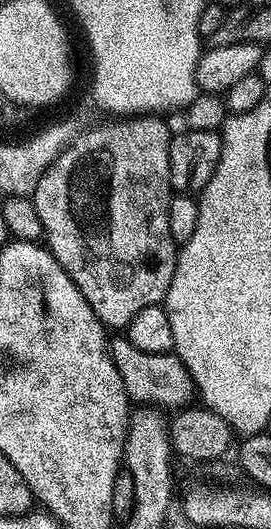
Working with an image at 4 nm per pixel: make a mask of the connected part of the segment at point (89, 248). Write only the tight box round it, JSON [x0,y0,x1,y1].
[31,114,179,330]

